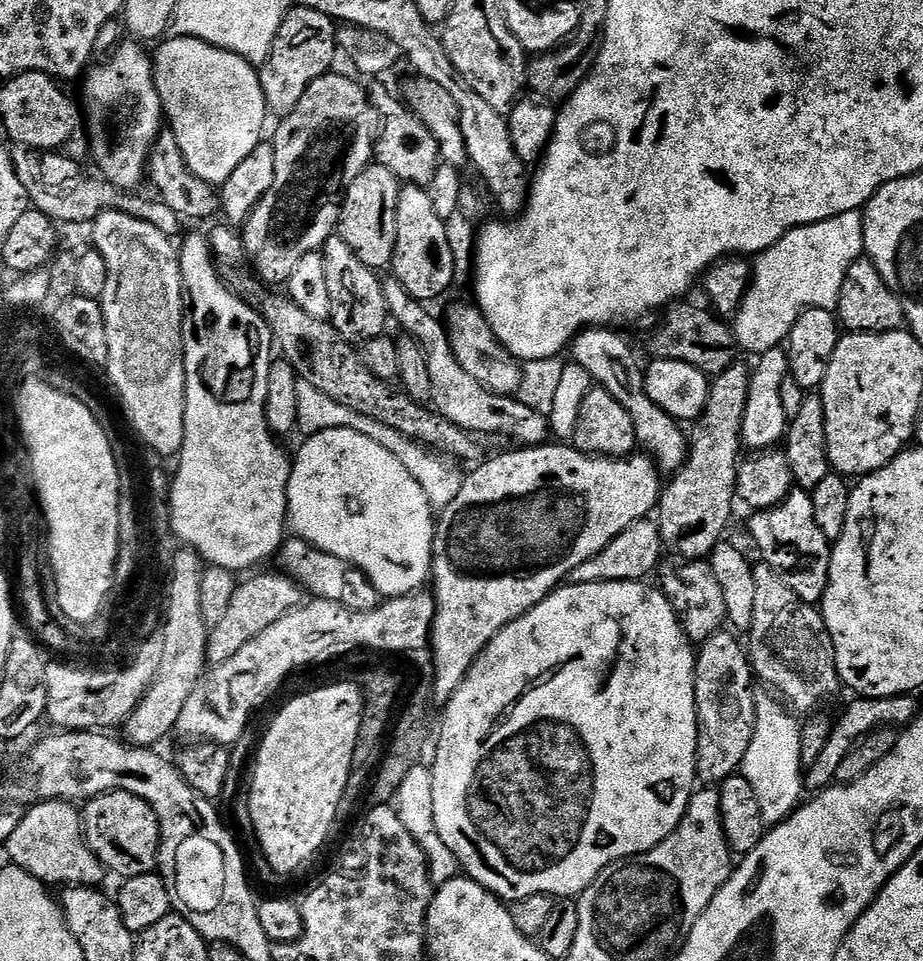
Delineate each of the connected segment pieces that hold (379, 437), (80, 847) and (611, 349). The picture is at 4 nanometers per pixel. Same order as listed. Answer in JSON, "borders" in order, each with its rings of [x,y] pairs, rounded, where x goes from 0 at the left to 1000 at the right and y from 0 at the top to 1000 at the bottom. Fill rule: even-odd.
{"borders":[[[[327,394],[323,398],[323,445],[326,451],[329,448],[330,455],[353,447],[374,445],[388,447],[388,452],[397,452],[397,456],[405,456],[410,464],[418,464],[418,468],[423,468],[423,472],[427,472],[427,477],[431,477],[431,481],[436,481],[436,485],[440,485],[440,489],[449,493],[449,499],[457,506],[457,510],[462,510],[462,518],[468,524],[469,530],[480,531],[483,527],[488,527],[488,522],[496,518],[496,510],[501,510],[504,492],[497,491],[494,488],[497,486],[489,478],[440,456],[440,452],[431,452],[431,447],[417,443],[415,439],[397,435],[397,431],[388,431],[388,427],[379,427],[379,422],[371,422],[371,418],[362,418],[358,410],[349,410],[349,406],[343,406],[341,402],[336,402],[336,398]]],[[[44,832],[31,841],[35,842],[23,848],[20,864],[9,873],[10,896],[53,922],[112,921],[115,904],[93,876],[88,842],[72,832]]],[[[642,339],[627,345],[618,359],[619,374],[634,383],[649,403],[665,410],[665,414],[674,418],[678,431],[683,431],[683,439],[687,439],[690,459],[696,463],[697,469],[710,478],[711,486],[716,492],[731,493],[745,478],[746,455],[737,446],[740,444],[735,438],[722,431],[722,427],[717,427],[717,422],[709,422],[709,418],[704,418],[700,410],[698,383],[689,376],[679,352],[667,345],[671,344],[663,339]]]]}

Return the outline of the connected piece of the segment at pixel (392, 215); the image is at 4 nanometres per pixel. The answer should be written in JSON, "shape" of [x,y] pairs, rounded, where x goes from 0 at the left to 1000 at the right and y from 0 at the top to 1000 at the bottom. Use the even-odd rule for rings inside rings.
{"shape":[[[404,169],[379,189],[377,201],[373,203],[373,213],[368,215],[366,243],[392,274],[401,280],[419,280],[425,274],[429,240],[431,239],[431,206],[436,189],[423,176],[411,169]]]}

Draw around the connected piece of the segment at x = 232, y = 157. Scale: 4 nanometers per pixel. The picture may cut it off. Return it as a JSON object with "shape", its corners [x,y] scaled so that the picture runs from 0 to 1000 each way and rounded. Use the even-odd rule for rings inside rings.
{"shape":[[[184,37],[177,41],[170,49],[172,50],[166,57],[166,79],[173,104],[178,108],[183,134],[190,139],[207,179],[225,191],[241,194],[259,170],[285,149],[293,113],[283,76],[264,58],[209,37]]]}

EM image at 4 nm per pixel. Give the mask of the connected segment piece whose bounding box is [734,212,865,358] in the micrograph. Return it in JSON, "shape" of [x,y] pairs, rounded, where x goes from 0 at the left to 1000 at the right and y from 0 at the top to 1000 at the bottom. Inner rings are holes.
{"shape":[[[932,221],[908,223],[895,231],[874,233],[853,241],[839,256],[818,267],[815,293],[810,297],[810,304],[801,323],[795,327],[798,359],[805,365],[807,362],[808,365],[816,366],[816,371],[822,373],[853,355],[860,335],[865,335],[874,320],[905,322],[910,312],[912,293],[917,293],[917,281],[921,281],[924,273],[936,265],[936,227]]]}

